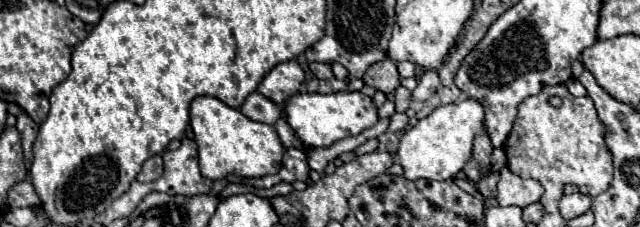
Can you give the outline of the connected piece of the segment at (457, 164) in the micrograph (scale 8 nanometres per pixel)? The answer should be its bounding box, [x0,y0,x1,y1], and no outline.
[398,99,484,179]

